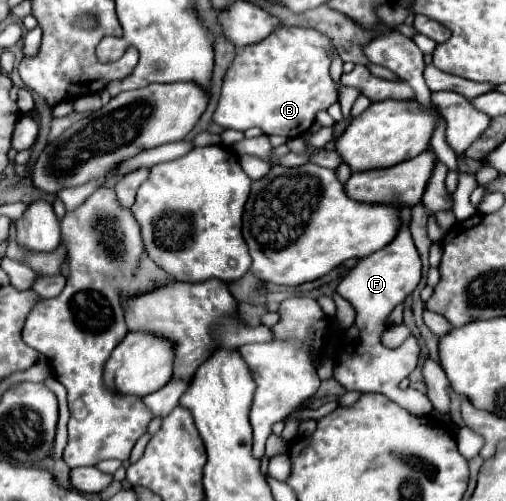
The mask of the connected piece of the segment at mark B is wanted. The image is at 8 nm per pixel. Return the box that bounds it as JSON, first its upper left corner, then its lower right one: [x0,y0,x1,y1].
[213,26,339,138]

